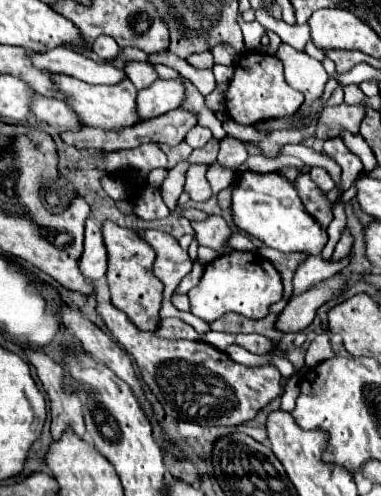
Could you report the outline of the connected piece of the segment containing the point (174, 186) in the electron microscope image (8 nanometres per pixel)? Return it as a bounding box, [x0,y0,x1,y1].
[161,160,189,213]

